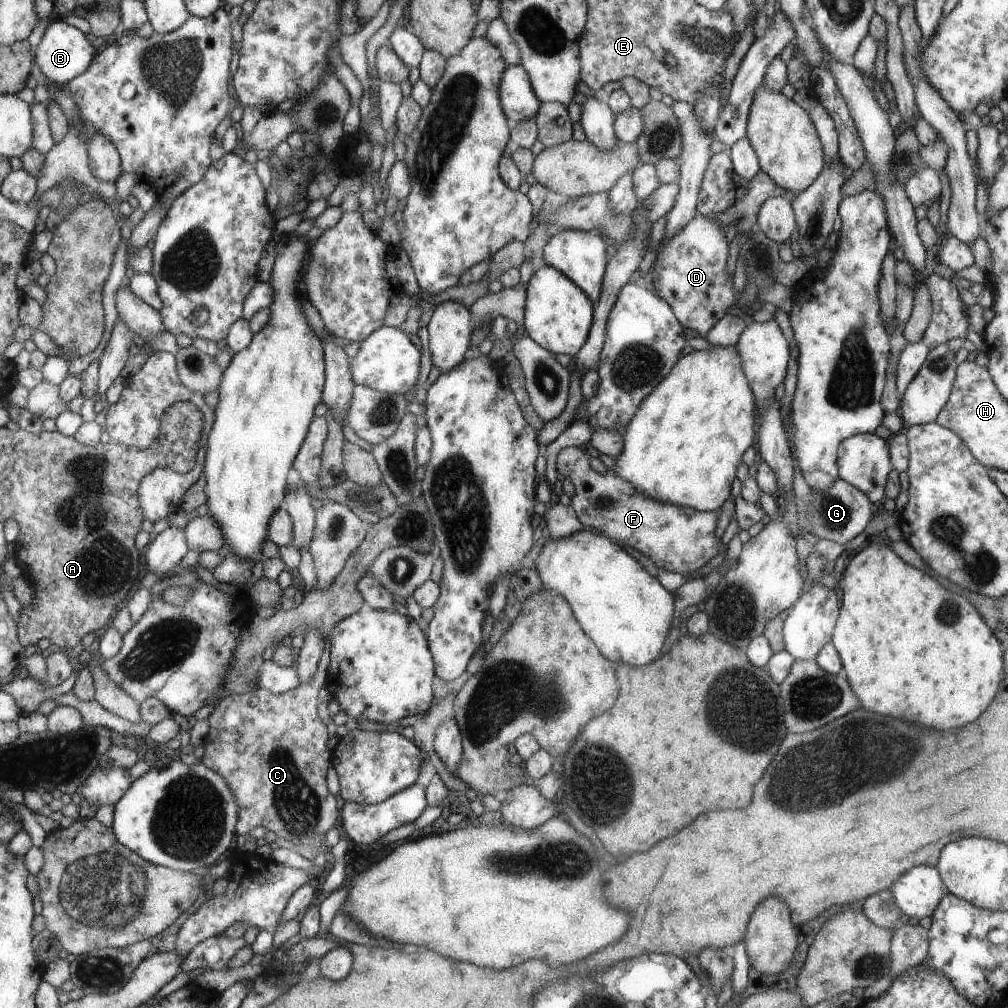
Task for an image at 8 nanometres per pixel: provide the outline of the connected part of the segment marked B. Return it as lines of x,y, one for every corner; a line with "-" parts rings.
60,20
49,24
43,38
35,51
36,64
42,74
53,83
59,85
72,82
75,78
84,74
90,67
97,55
89,38
75,26
69,26

